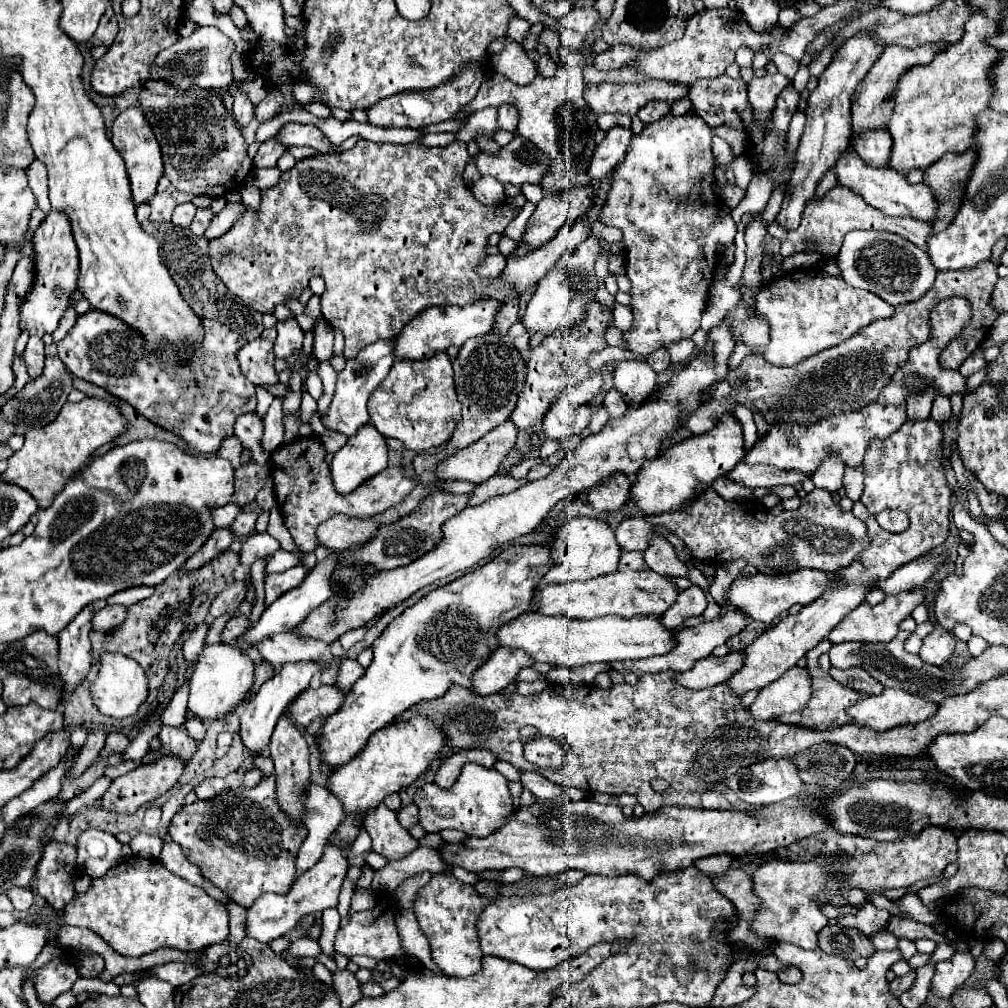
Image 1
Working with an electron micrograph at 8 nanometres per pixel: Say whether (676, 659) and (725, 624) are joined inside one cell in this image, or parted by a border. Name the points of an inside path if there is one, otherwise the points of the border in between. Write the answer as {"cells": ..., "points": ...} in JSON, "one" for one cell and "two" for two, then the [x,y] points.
{"cells":"one","points":[[700,642]]}

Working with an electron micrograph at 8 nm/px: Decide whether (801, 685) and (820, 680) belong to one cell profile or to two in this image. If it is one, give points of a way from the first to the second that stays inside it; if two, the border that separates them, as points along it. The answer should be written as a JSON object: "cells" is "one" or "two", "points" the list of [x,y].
{"cells":"two","points":[[777,719],[783,714],[796,712],[808,704],[809,698],[811,698],[811,679],[806,668]]}

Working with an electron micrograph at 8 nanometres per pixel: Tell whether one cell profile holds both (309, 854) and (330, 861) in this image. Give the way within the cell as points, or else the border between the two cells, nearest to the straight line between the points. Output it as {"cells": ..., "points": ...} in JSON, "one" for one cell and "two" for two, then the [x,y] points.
{"cells":"two","points":[[296,879],[303,877],[303,874],[306,874],[307,870],[310,870],[319,861],[323,848],[331,842]]}

